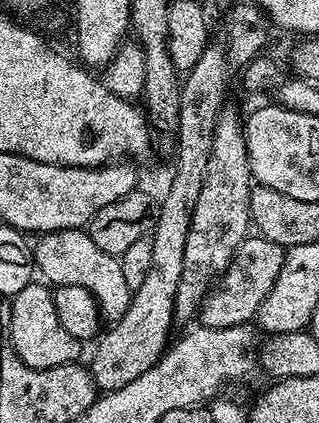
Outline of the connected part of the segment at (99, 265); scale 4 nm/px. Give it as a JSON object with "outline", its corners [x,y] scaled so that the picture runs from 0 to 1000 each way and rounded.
{"outline":[[[266,541],[166,544],[157,553],[129,556],[103,574],[100,589],[116,645],[160,678],[263,681],[292,704],[304,704],[317,749],[329,759],[335,752],[335,764],[345,766],[373,761],[389,738],[401,738],[414,688],[401,681],[401,669],[389,664],[379,617],[361,603],[301,586],[301,577],[282,565]]]}

